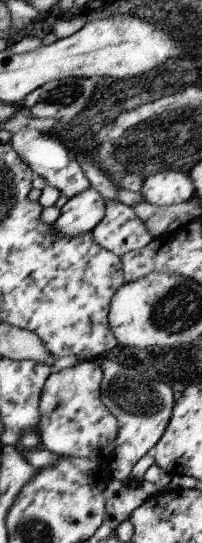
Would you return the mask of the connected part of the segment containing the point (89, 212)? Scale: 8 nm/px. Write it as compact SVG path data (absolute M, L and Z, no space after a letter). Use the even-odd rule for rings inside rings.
M94 188L84 190L82 194L70 198L60 208L60 218L54 220L52 228L56 234L64 238L76 238L88 234L96 228L96 224L104 218L106 202Z

